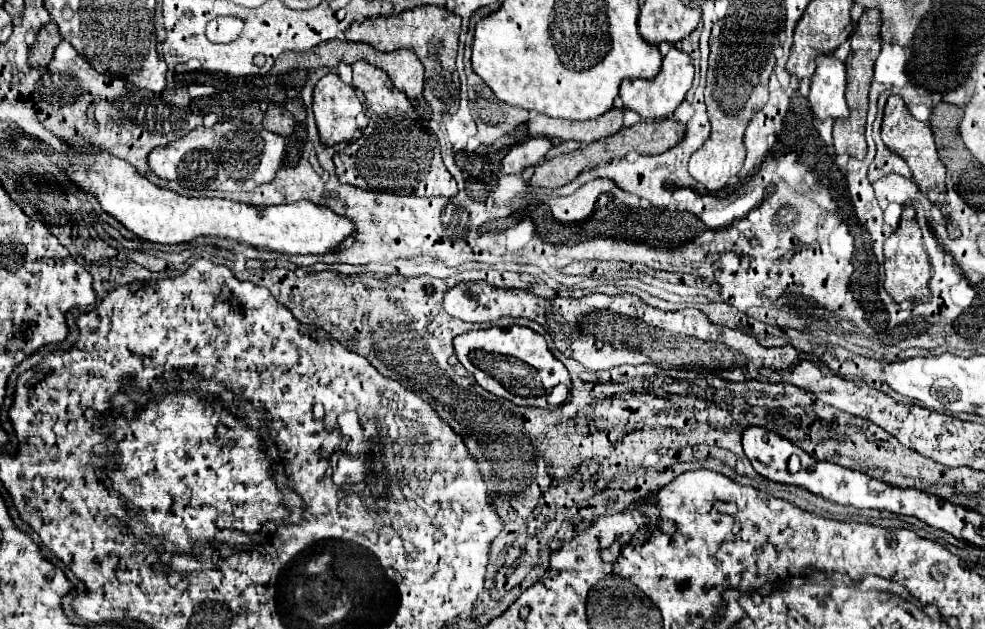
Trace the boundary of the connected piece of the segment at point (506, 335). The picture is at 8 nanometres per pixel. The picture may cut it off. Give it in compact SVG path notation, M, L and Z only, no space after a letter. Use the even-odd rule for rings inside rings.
M524 326L488 328L460 334L454 338L454 350L462 366L470 374L474 374L476 382L484 390L516 406L550 408L548 394L556 384L566 384L568 388L572 388L566 366L548 350L544 336Z

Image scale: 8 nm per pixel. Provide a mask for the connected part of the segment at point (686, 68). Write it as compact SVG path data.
M672 46L670 52L664 56L662 68L656 78L652 78L652 80L624 80L620 84L620 100L626 110L634 110L636 114L642 116L642 120L662 120L662 118L672 116L672 112L682 104L686 92L692 86L692 78L694 78L692 58L686 52Z

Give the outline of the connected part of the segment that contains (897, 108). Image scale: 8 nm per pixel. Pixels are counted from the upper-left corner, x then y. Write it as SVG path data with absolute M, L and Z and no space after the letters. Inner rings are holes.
M890 96L888 102L886 102L884 120L882 120L882 142L910 166L914 182L918 184L920 192L932 204L940 204L944 200L944 196L946 196L946 186L944 186L946 166L938 158L934 136L932 136L932 128L926 122L916 120L908 112L908 108L906 108L906 104L904 104L904 100L900 96Z

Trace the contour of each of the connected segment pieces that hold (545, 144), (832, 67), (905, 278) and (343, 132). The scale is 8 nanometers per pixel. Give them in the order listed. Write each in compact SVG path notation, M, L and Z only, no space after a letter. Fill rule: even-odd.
M530 138L524 144L514 146L502 160L502 172L520 174L528 166L538 166L544 162L544 154L552 148L548 138Z
M818 56L816 72L812 76L812 86L808 94L810 108L816 118L846 118L848 106L844 98L846 90L846 68L836 56Z
M912 206L904 208L898 230L884 242L884 258L886 258L884 288L896 304L906 302L906 300L924 302L930 298L928 280L932 276L932 268L930 268L930 260L928 260L928 254L922 244L922 234L916 224L916 212Z
M326 74L314 88L314 116L320 142L336 146L350 142L358 130L356 116L362 112L362 102L352 86L342 84L336 74Z

